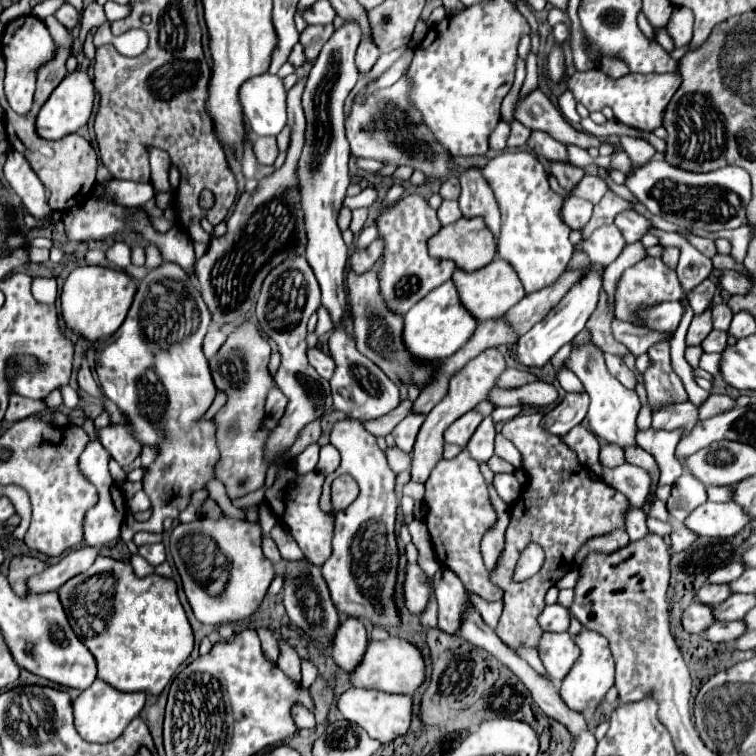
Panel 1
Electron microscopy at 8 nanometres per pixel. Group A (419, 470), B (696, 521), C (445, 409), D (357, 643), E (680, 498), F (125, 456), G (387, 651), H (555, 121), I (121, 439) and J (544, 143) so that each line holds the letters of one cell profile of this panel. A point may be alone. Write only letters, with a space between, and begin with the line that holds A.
A C
B
D
E
F I
G
H
J

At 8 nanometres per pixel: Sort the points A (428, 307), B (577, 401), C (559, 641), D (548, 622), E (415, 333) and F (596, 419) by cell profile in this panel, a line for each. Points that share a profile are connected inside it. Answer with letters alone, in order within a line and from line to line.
A E
B
C
D
F

